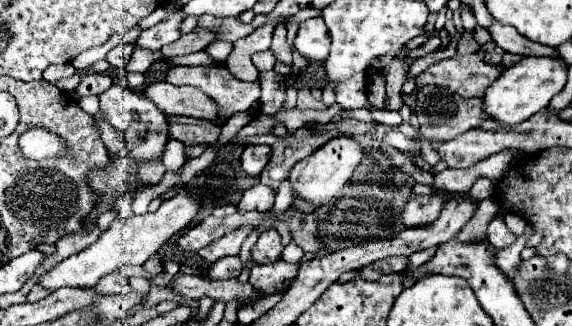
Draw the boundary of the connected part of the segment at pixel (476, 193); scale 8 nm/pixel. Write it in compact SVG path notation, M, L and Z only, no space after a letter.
M479 178L468 192L468 194L459 195L459 197L471 197L476 201L482 201L493 195L494 184L487 178Z

